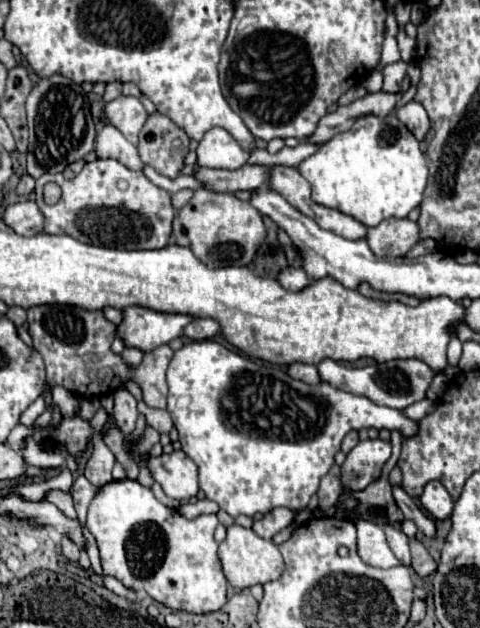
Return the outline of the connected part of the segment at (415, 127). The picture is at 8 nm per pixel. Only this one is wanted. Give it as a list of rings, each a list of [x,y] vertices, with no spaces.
[[[409,101],[401,107],[395,109],[395,115],[399,117],[399,121],[403,121],[403,125],[407,125],[407,129],[421,141],[425,135],[427,135],[427,129],[431,127],[429,125],[429,117],[423,109],[421,103],[417,101]]]

